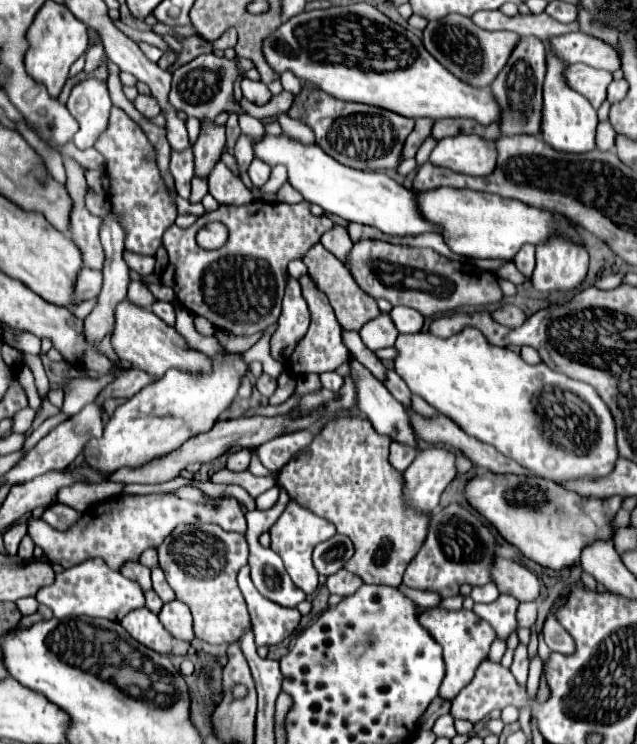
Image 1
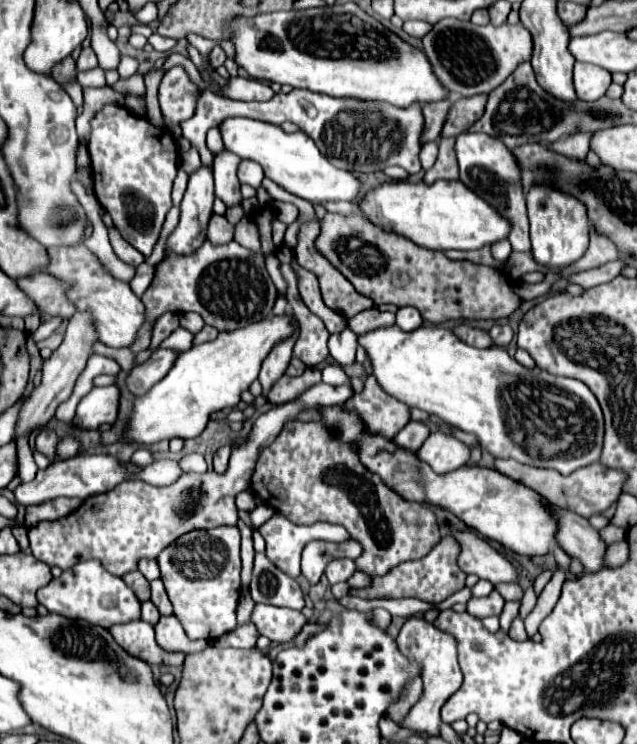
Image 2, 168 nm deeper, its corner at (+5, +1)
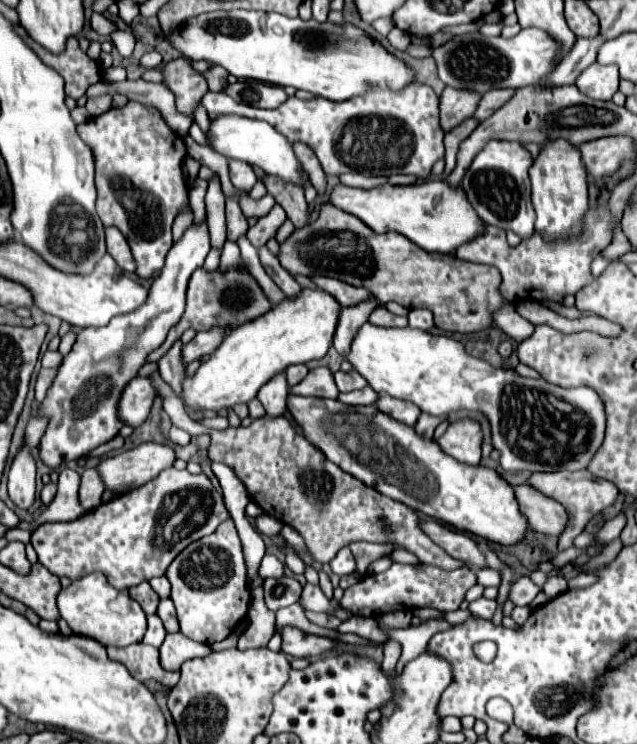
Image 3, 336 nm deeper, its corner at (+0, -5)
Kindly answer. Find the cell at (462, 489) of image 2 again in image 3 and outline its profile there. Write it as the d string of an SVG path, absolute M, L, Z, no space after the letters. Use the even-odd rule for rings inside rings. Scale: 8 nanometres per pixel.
M288 394L288 412L302 426L304 438L320 448L330 462L380 494L424 516L500 544L516 544L528 532L528 522L518 510L512 486L496 470L466 466L454 460L436 440L418 436L414 428L378 412L378 408L346 406L338 400Z

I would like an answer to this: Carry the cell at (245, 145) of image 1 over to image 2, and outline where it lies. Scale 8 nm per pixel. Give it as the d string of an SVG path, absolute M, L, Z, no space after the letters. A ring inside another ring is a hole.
M223 150L213 160L213 174L215 174L215 196L221 198L227 206L241 202L239 192L239 178L237 178L237 166L241 158L229 150Z

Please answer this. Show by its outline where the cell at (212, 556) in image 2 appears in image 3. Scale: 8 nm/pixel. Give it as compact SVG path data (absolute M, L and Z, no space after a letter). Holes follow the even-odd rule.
M226 518L214 534L184 548L168 566L166 576L172 584L170 598L178 612L180 632L190 640L202 644L224 640L248 612L250 588L246 578L246 562L232 518Z

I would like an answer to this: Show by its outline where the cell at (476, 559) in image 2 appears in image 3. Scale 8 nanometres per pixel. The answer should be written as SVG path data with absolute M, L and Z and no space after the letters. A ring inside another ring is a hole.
M430 518L422 520L420 528L422 528L422 532L426 532L426 536L430 536L432 542L436 542L440 548L444 548L452 558L466 562L466 566L470 566L470 568L488 566L484 560L484 554L478 550L476 542L470 536L466 536L458 530L452 530L450 526L430 520Z

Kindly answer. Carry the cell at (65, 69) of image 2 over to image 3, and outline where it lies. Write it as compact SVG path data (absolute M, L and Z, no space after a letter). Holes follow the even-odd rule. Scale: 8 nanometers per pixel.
M18 26L16 32L40 56L40 60L44 60L46 66L52 66L64 78L64 82L66 82L66 94L70 98L78 100L80 96L84 96L86 86L96 84L98 80L102 80L102 68L100 68L100 64L94 62L92 58L88 58L88 54L80 50L78 38L74 38L74 36L68 38L64 52L52 54L46 48L42 48L40 44L32 42L24 28Z

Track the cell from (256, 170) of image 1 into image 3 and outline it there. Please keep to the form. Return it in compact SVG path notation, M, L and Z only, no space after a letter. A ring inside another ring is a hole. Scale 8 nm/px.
M230 160L230 180L238 190L250 192L250 188L256 184L256 174L252 170L252 166L248 162L240 162L240 160Z

